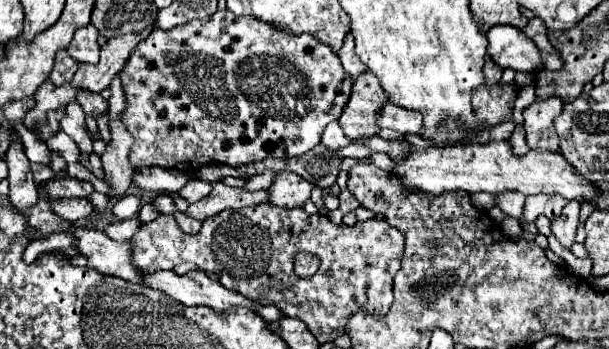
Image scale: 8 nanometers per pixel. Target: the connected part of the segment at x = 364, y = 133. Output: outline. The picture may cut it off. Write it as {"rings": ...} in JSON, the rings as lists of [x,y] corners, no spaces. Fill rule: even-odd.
{"rings":[[[371,72],[359,76],[353,86],[351,98],[339,118],[339,124],[349,140],[371,138],[379,132],[375,124],[375,114],[387,102],[377,78]]]}

